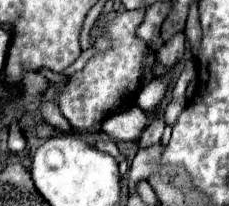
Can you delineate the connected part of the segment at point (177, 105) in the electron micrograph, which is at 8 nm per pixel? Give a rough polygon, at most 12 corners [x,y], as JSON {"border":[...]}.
{"border":[[186,97],[170,99],[164,115],[174,127],[186,107]]}

